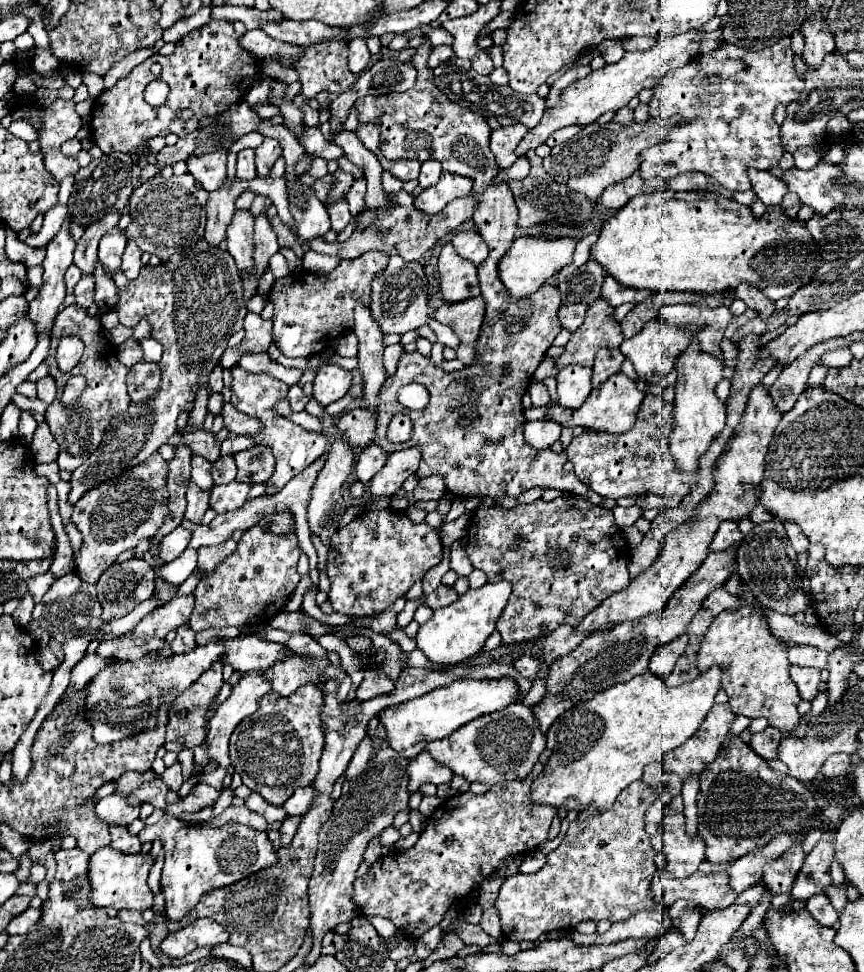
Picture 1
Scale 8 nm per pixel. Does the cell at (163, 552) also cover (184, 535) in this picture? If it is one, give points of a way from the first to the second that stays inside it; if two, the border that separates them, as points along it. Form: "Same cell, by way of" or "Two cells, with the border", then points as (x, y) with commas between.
Same cell, by way of (173, 543)

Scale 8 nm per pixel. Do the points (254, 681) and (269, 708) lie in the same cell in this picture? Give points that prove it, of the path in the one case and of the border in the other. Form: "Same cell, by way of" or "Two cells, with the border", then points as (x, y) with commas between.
Two cells, with the border (231, 765), (229, 741), (232, 732), (234, 732), (236, 726), (244, 718), (258, 711), (260, 700), (272, 691)

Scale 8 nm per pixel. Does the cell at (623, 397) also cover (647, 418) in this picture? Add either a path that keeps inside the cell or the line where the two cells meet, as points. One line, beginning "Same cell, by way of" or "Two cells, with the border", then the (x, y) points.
Two cells, with the border (585, 429), (614, 434), (623, 434), (631, 430), (635, 426), (643, 399), (648, 393)

